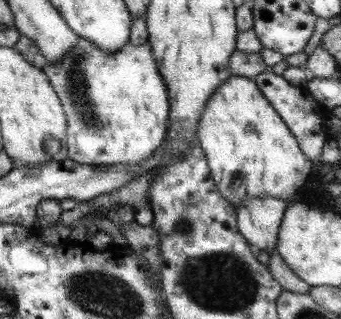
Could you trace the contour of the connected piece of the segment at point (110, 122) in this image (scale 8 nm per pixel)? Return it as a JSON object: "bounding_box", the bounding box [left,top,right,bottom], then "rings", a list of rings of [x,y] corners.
{"bounding_box":[41,38,169,168],"rings":[[[78,38],[78,43],[64,55],[57,63],[45,63],[41,68],[46,74],[54,93],[61,101],[68,122],[65,132],[68,142],[67,159],[81,164],[88,164],[94,168],[110,168],[122,164],[138,164],[152,156],[152,152],[165,139],[169,121],[169,93],[166,92],[165,81],[158,73],[153,49],[148,41],[140,46],[130,44],[129,40],[122,44],[115,53],[103,53],[97,45],[86,38]]]}

